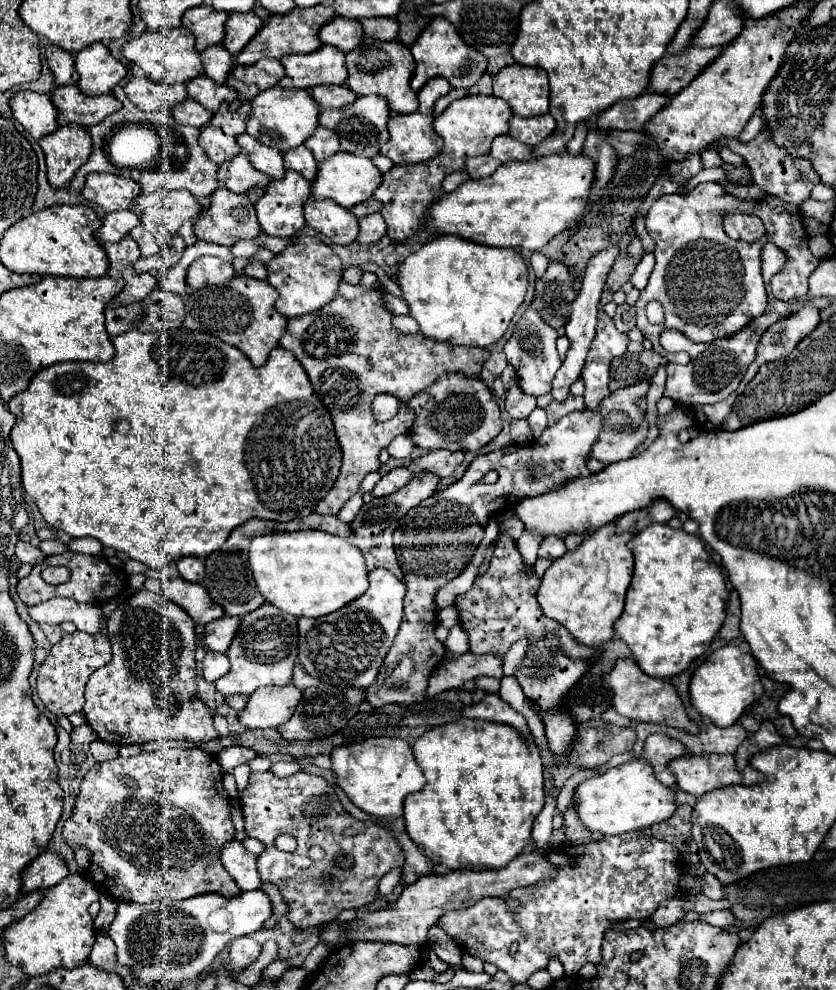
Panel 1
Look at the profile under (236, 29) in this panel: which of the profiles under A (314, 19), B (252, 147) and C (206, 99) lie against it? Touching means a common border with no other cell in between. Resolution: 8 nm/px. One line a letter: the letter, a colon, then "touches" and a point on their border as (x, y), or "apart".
A: touches (249, 40)
B: apart
C: apart

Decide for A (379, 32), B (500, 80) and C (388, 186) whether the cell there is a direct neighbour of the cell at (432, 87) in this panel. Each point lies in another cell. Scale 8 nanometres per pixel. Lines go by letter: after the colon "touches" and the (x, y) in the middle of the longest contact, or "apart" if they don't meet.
A: apart
B: apart
C: touches (432, 157)

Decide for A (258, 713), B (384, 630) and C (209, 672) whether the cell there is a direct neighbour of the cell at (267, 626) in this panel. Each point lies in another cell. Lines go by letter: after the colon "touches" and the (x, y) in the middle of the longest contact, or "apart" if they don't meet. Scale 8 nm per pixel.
A: touches (270, 684)
B: touches (298, 641)
C: touches (229, 668)

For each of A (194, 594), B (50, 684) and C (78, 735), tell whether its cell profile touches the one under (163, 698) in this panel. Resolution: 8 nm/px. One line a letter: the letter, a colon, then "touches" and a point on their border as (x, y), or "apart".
A: touches (180, 607)
B: touches (99, 668)
C: touches (93, 729)

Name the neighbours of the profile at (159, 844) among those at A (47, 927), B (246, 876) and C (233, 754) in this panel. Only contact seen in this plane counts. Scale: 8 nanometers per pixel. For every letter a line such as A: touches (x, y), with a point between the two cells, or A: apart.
A: touches (96, 886)
B: touches (224, 867)
C: touches (219, 764)

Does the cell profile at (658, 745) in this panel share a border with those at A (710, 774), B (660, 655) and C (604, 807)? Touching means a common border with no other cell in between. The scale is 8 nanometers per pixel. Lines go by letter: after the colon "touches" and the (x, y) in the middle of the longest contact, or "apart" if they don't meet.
A: touches (672, 771)
B: apart
C: touches (655, 774)

